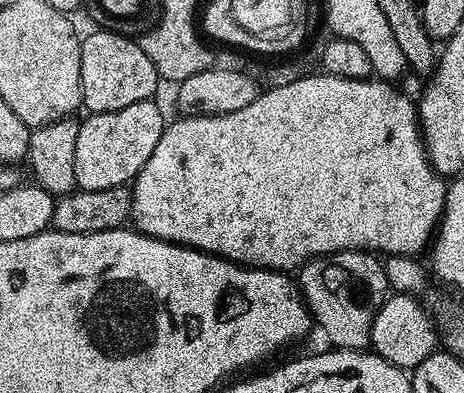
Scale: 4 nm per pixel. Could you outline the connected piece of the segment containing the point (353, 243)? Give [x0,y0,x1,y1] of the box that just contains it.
[131,74,446,274]

